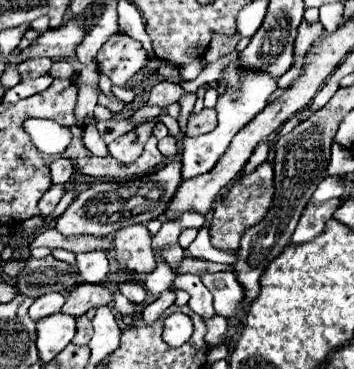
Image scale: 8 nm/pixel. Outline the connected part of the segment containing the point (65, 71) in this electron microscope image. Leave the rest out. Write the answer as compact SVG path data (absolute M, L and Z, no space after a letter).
M54 61L52 69L50 69L52 77L62 77L62 79L74 79L76 71L68 61Z

